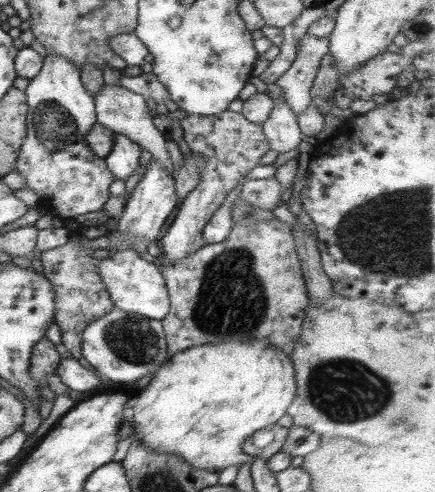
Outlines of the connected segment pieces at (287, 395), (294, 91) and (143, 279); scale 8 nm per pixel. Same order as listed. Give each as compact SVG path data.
M261 338L259 341L253 340L243 345L237 342L220 343L217 345L205 344L177 352L167 358L166 362L153 373L146 387L136 392L132 398L127 416L127 418L130 418L130 415L132 417L132 419L130 419L132 420L132 428L129 439L131 441L140 440L144 446L153 452L158 452L159 454L162 454L162 452L174 454L189 466L193 466L193 469L199 469L201 471L220 471L228 466L235 466L235 464L249 463L252 457L241 451L241 444L243 444L245 438L249 438L253 432L257 432L257 430L261 430L261 428L265 428L265 426L269 426L269 424L275 424L277 420L286 413L287 408L291 405L296 394L294 378L295 371L293 371L290 360L287 359L279 349L271 347L271 345L267 343L267 338Z
M308 34L303 35L297 42L294 61L274 82L295 114L311 105L310 90L317 72L317 65L321 57L328 53L328 48L328 37L315 38Z
M122 246L120 249L112 248L111 250L113 251L113 254L111 254L110 257L101 259L98 262L97 270L114 307L123 312L135 313L139 316L150 318L151 320L160 321L167 314L169 299L163 277L161 276L157 265L150 264L139 258L135 249L131 249L131 247Z

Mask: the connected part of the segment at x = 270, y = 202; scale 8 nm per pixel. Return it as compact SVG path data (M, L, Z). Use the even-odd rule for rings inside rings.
M272 176L268 179L246 180L238 192L238 198L248 202L253 209L273 211L280 200L281 192L282 187Z

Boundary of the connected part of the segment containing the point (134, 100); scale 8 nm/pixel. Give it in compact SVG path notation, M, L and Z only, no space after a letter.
M103 84L99 90L92 96L94 102L94 113L96 121L113 132L113 134L121 134L131 142L138 144L144 150L147 150L151 157L159 161L159 164L171 175L172 165L169 160L169 153L165 150L165 139L161 133L155 129L152 119L147 113L147 105L141 95L135 94L125 88Z

